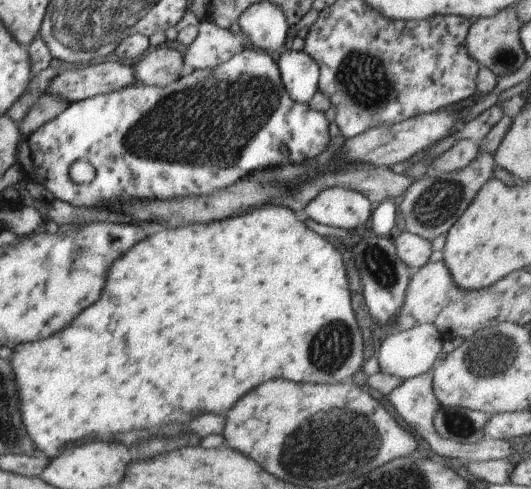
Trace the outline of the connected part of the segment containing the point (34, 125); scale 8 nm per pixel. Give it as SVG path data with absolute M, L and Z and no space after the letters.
M44 93L29 110L26 118L21 123L18 123L21 134L27 136L38 130L43 124L55 119L70 104L72 103L61 96Z

